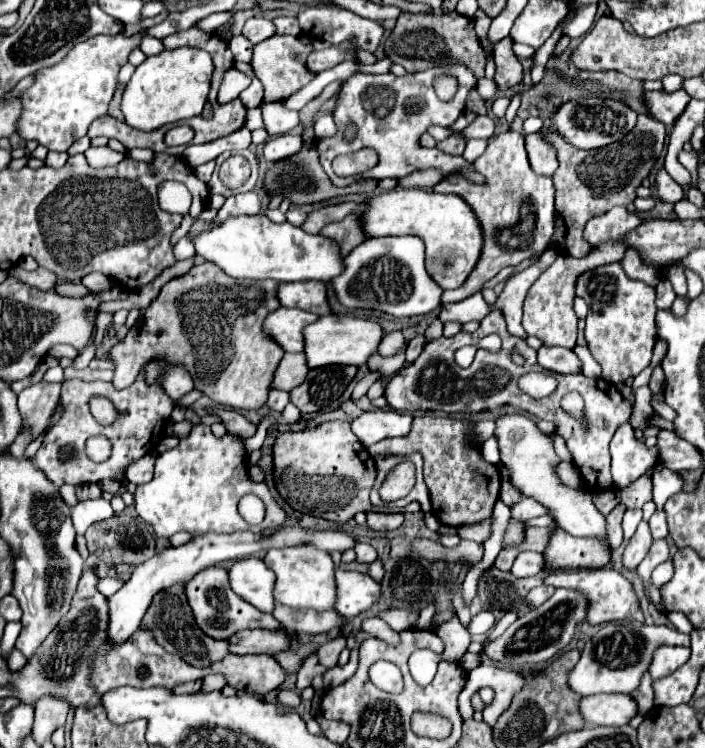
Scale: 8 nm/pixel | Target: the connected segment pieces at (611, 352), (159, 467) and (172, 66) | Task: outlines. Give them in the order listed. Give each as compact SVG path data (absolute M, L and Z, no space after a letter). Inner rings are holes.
M607 264L603 268L579 276L577 294L585 302L591 300L585 326L585 340L593 358L603 368L601 378L611 384L617 384L645 370L651 364L653 346L657 342L655 288L627 278L621 264Z
M195 424L185 438L179 438L179 444L175 448L157 456L153 480L137 486L137 490L135 490L135 510L137 510L139 518L143 522L147 522L157 536L163 536L163 538L169 538L177 532L189 532L195 538L195 536L203 536L209 532L279 530L283 526L283 522L287 520L287 512L271 496L267 482L253 482L247 476L247 450L245 450L243 438L237 434L231 434L231 432L227 432L225 436L219 438L211 432L211 428L207 424ZM245 494L255 494L265 502L267 512L265 512L265 520L259 526L247 524L237 510L237 504Z
M183 46L149 56L141 66L137 66L133 78L125 86L121 102L125 122L137 130L149 132L175 120L199 116L211 88L211 74L213 60L205 50L199 48Z

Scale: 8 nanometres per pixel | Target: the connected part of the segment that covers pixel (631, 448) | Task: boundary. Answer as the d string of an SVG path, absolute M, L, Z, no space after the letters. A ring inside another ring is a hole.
M623 424L611 440L611 458L611 476L615 480L615 486L625 488L649 468L657 466L661 454L657 446L649 448L643 440L637 440L631 424Z

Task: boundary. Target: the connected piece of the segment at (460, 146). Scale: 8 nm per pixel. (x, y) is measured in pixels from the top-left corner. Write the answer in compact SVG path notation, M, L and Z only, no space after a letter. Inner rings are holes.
M449 136L447 140L437 142L437 148L439 148L441 152L445 152L445 154L455 154L455 156L459 156L459 154L463 154L463 150L465 150L465 140L463 140L461 136Z

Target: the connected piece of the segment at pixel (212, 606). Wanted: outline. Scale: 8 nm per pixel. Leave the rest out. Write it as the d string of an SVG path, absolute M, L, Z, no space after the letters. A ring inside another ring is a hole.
M211 566L211 568L195 574L189 580L189 584L185 584L185 594L187 594L187 602L193 610L193 618L195 618L197 626L215 640L229 640L229 636L233 636L241 630L247 630L247 628L267 628L267 630L281 628L281 624L273 616L259 612L255 606L247 604L241 596L237 596L231 590L229 574L225 568Z

